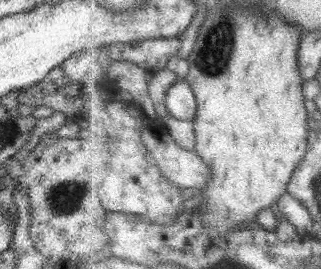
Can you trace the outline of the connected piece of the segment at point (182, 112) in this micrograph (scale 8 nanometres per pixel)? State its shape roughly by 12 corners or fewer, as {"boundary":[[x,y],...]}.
{"boundary":[[180,81],[168,92],[170,114],[195,121],[199,101],[193,85]]}

